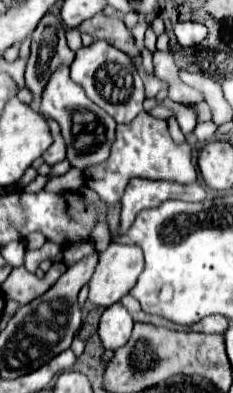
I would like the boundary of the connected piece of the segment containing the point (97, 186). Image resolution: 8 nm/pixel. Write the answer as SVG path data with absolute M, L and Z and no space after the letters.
M148 112L138 114L138 118L134 118L134 122L130 124L120 124L116 128L116 140L110 148L110 156L106 158L106 162L84 170L86 184L94 192L98 192L100 198L104 198L102 202L108 202L108 204L114 204L122 198L124 188L130 182L130 178L172 180L178 184L190 184L196 180L196 176L198 174L192 164L190 146L186 142L176 144L168 134L166 122L150 116Z

